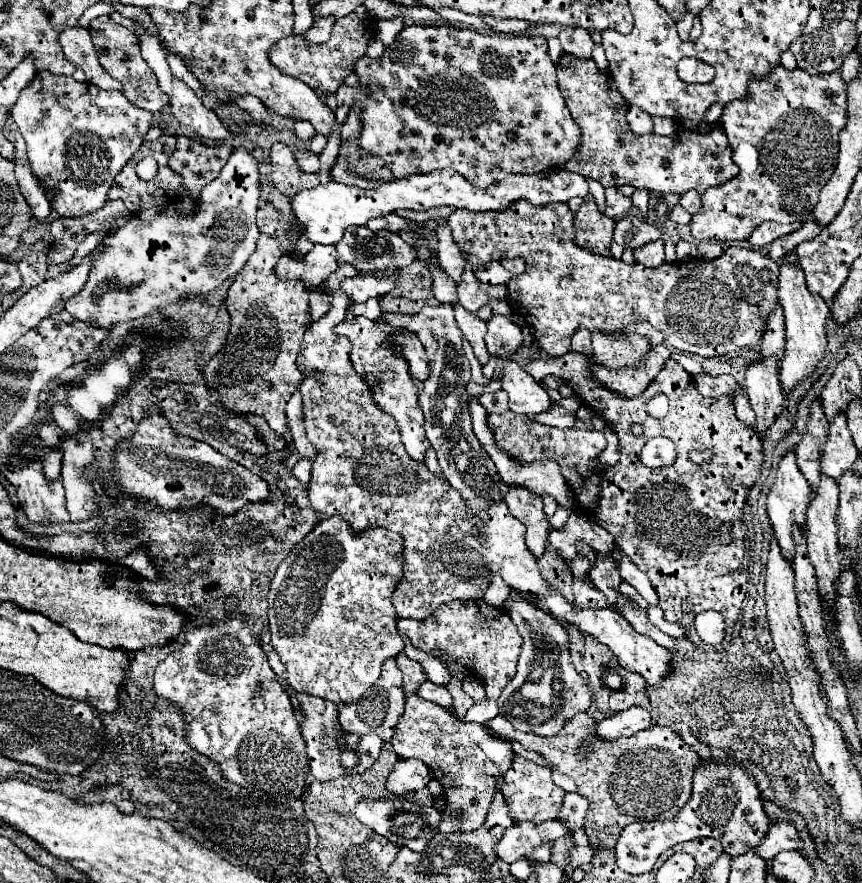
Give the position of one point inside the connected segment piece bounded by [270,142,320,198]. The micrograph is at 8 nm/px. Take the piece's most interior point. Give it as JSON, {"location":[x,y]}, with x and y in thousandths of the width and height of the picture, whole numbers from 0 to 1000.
{"location":[333,200]}

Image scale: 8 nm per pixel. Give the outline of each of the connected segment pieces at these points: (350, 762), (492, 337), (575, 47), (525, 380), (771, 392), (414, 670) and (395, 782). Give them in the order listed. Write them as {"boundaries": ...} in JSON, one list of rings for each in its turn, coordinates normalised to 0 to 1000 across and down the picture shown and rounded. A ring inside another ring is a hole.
{"boundaries":[[[[394,840],[394,849],[397,849],[397,854],[394,854],[394,867],[397,870],[408,870],[415,865],[415,856],[408,849],[404,849],[397,840]]],[[[573,356],[566,362],[566,378],[564,378],[564,394],[571,403],[589,408],[601,401],[606,394],[606,376],[603,371],[592,365],[587,358]]],[[[654,32],[647,43],[650,43],[650,50],[652,50],[657,61],[671,63],[675,68],[687,63],[689,48],[687,48],[684,39],[677,32]]],[[[589,408],[585,424],[580,428],[582,442],[592,448],[592,464],[599,469],[626,469],[640,464],[640,453],[636,444],[617,428],[613,426],[599,408]]],[[[903,408],[875,410],[865,421],[865,446],[877,467],[877,492],[882,498],[907,467],[910,444],[903,433]]],[[[464,738],[457,747],[459,747],[459,752],[462,752],[462,757],[464,757],[466,766],[469,766],[469,786],[471,786],[471,788],[480,786],[480,784],[485,781],[485,777],[487,777],[490,772],[494,772],[494,761],[492,761],[492,757],[490,757],[485,750],[473,747],[469,738]]],[[[462,861],[459,870],[450,879],[450,892],[455,899],[469,901],[471,897],[485,897],[501,883],[494,865],[490,861]]]]}

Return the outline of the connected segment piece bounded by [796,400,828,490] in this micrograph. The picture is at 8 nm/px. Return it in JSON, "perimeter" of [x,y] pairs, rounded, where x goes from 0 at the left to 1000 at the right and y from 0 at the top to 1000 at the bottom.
{"perimeter":[[[944,453],[940,478],[935,482],[935,489],[930,492],[930,501],[923,507],[926,530],[935,539],[942,555],[947,555],[951,548],[951,516],[956,512],[958,494],[961,494],[961,476],[956,471],[951,453]]]}

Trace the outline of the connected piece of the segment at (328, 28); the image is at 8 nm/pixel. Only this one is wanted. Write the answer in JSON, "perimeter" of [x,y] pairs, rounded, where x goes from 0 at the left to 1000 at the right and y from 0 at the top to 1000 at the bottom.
{"perimeter":[[[378,18],[378,20],[371,20],[362,27],[360,34],[353,36],[353,43],[360,48],[360,50],[376,50],[383,45],[383,36],[385,36],[385,29],[387,29],[387,18]]]}

